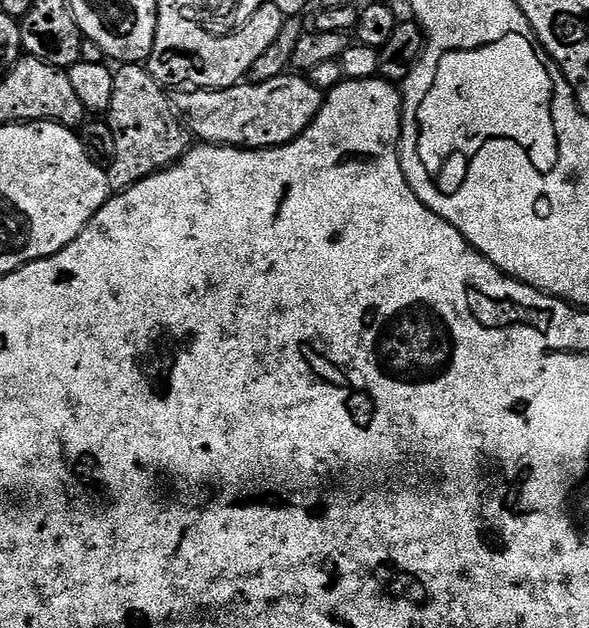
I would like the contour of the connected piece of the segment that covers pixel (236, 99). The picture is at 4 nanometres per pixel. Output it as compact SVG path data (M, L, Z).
M292 75L270 78L270 82L261 84L241 82L232 88L176 90L170 99L176 115L197 141L245 150L281 148L311 126L324 104L325 93L314 87L307 75Z

